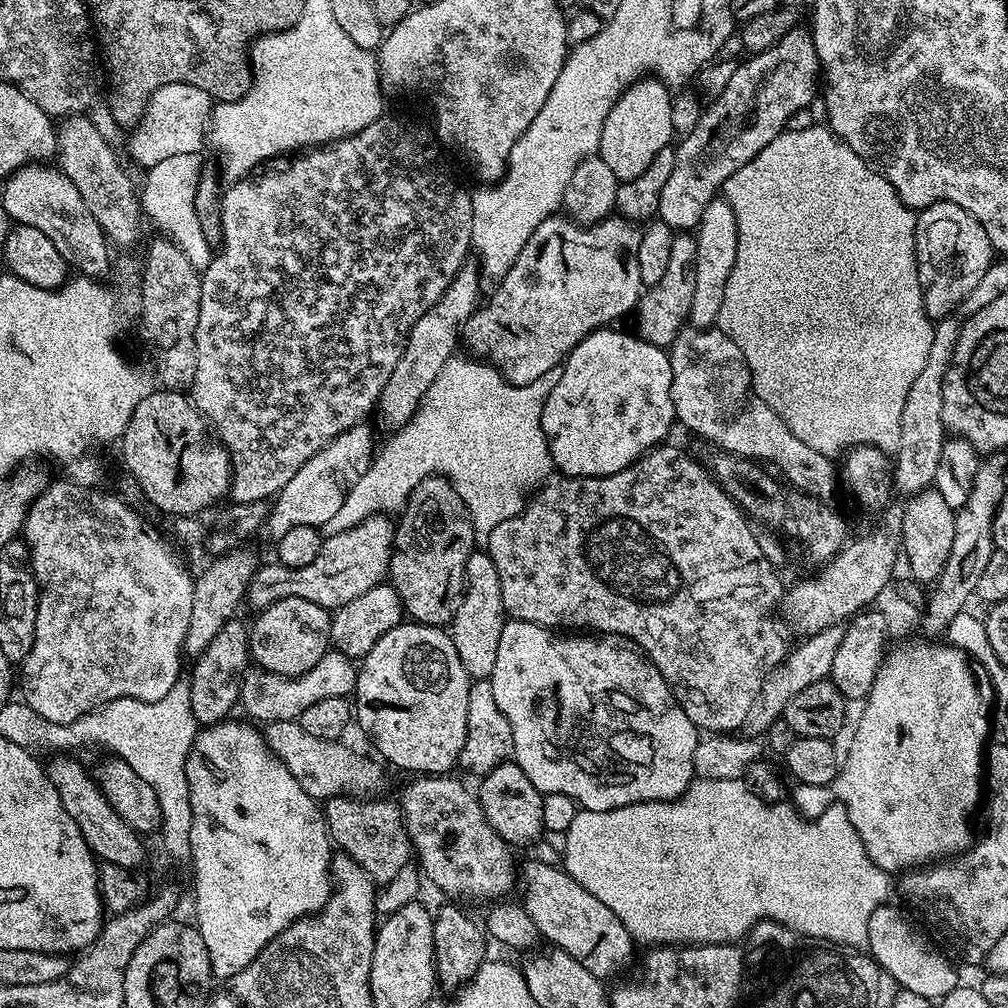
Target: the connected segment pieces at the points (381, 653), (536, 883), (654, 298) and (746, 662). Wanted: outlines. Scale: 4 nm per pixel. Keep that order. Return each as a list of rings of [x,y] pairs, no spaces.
[[[402,622],[396,628],[392,628],[359,661],[356,674],[356,691],[354,693],[354,720],[366,735],[372,739],[372,744],[393,764],[396,768],[405,768],[412,774],[448,774],[457,767],[460,759],[460,751],[466,742],[466,702],[468,701],[468,689],[470,677],[462,666],[462,658],[458,658],[458,650],[454,650],[454,642],[451,635],[443,627],[430,624],[418,624],[415,622]]]
[[[528,860],[522,868],[522,888],[524,884],[524,900],[522,907],[531,918],[537,933],[549,940],[553,949],[570,954],[574,962],[586,966],[590,974],[601,978],[609,978],[620,972],[632,960],[632,935],[622,926],[618,914],[614,914],[608,906],[598,902],[590,890],[583,888],[563,867],[552,864],[539,864],[536,860]]]
[[[673,235],[666,274],[655,286],[641,295],[640,303],[634,309],[634,317],[636,316],[634,332],[640,339],[668,350],[678,338],[679,332],[689,323],[690,302],[694,298],[694,258],[698,258],[695,235]]]
[[[669,442],[651,448],[634,463],[605,476],[565,476],[553,474],[535,489],[534,495],[525,503],[524,511],[506,522],[498,522],[488,536],[486,551],[498,569],[498,582],[502,586],[502,606],[505,617],[522,622],[534,622],[553,630],[587,630],[592,634],[622,636],[632,641],[639,651],[645,653],[653,666],[666,678],[676,700],[686,710],[690,722],[708,734],[732,734],[749,723],[766,678],[783,664],[790,651],[790,644],[782,629],[776,625],[772,611],[781,607],[786,596],[786,584],[780,581],[773,561],[764,553],[763,543],[752,533],[749,517],[740,505],[728,497],[714,479],[713,473],[704,468],[692,456]]]

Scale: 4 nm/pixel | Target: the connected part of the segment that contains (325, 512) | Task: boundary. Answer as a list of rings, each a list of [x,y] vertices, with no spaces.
[[[367,423],[358,424],[356,427],[338,434],[338,438],[334,438],[318,454],[314,454],[314,458],[310,458],[301,466],[298,474],[294,474],[294,478],[290,478],[290,482],[286,482],[286,486],[282,486],[282,490],[274,497],[268,519],[264,525],[270,539],[280,540],[283,534],[295,526],[314,525],[322,528],[341,509],[342,502],[348,496],[350,489],[358,482],[358,478],[362,478],[362,474],[366,474],[366,470],[372,466],[374,447],[372,448],[372,432],[368,427]]]

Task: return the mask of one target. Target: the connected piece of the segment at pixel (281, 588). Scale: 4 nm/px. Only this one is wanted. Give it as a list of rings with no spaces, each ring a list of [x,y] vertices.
[[[377,514],[350,530],[324,536],[318,558],[310,566],[295,568],[279,562],[261,563],[248,586],[247,607],[263,610],[282,598],[306,598],[306,602],[335,610],[346,606],[346,602],[354,602],[358,594],[366,594],[366,590],[385,583],[388,564],[392,561],[392,540],[396,536],[393,521],[388,520],[391,519],[387,515]]]

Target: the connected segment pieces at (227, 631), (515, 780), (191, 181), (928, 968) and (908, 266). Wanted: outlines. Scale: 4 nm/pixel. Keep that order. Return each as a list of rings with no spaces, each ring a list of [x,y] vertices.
[[[233,618],[226,622],[224,626],[214,635],[206,650],[195,657],[192,668],[192,676],[188,680],[188,689],[190,690],[190,710],[194,710],[194,718],[197,725],[211,726],[219,724],[233,715],[232,707],[235,709],[240,703],[240,682],[239,679],[244,675],[250,664],[250,649],[248,647],[248,637],[250,628],[247,623],[243,624],[240,618]]]
[[[505,762],[494,766],[494,770],[479,781],[478,799],[482,806],[482,814],[486,814],[486,822],[510,846],[516,844],[532,844],[545,835],[542,822],[542,802],[544,793],[538,791],[534,782],[522,774],[522,770],[515,762]]]
[[[197,152],[166,158],[165,161],[147,169],[144,186],[141,185],[140,188],[141,209],[145,217],[149,217],[163,235],[175,241],[186,254],[186,258],[190,259],[190,264],[199,272],[208,268],[214,255],[214,248],[208,244],[194,208],[199,176],[204,167],[201,158]]]
[[[891,904],[880,905],[870,916],[867,927],[867,949],[873,960],[891,974],[897,985],[931,1000],[940,1000],[960,984],[960,978],[949,960],[920,934]]]
[[[812,122],[806,128],[788,128],[780,132],[778,138],[774,138],[774,142],[770,142],[768,148],[763,148],[753,160],[746,162],[746,166],[742,166],[742,170],[738,170],[724,183],[722,189],[723,199],[728,201],[730,210],[734,210],[734,218],[738,222],[738,258],[734,258],[734,270],[730,270],[730,282],[726,282],[726,298],[720,311],[718,328],[732,338],[738,349],[745,355],[745,360],[752,371],[753,390],[757,392],[758,397],[762,398],[762,401],[768,403],[785,420],[795,438],[800,438],[802,442],[806,442],[814,450],[820,451],[822,455],[831,458],[839,457],[845,450],[857,448],[859,444],[873,444],[875,448],[880,448],[883,452],[892,454],[895,453],[898,438],[902,434],[902,405],[906,402],[906,394],[910,394],[910,386],[914,386],[914,378],[918,378],[918,374],[922,374],[922,366],[926,366],[926,354],[930,354],[930,342],[932,341],[934,327],[934,321],[929,318],[924,309],[922,286],[918,282],[918,266],[916,265],[917,213],[913,209],[906,207],[902,202],[902,198],[898,198],[894,186],[890,186],[890,182],[886,182],[886,178],[882,178],[882,174],[878,174],[865,160],[858,158],[858,154],[854,154],[854,150],[850,150],[850,146],[842,143],[831,128],[823,123],[820,124]]]

